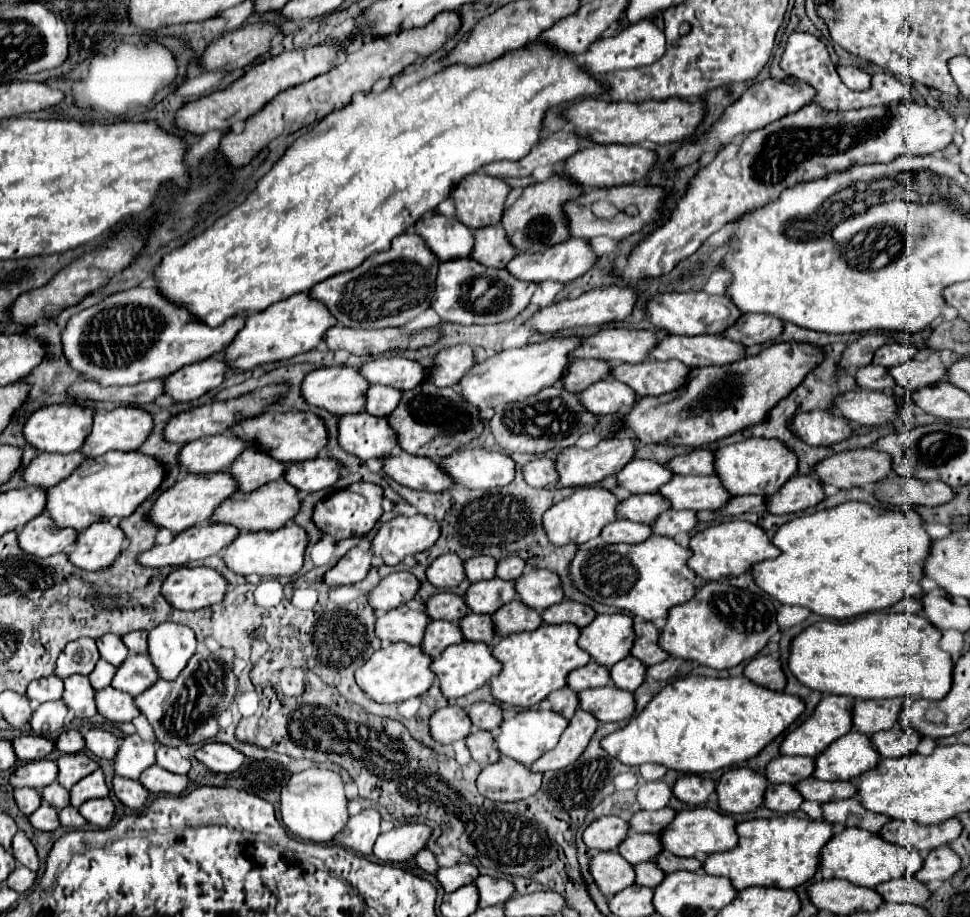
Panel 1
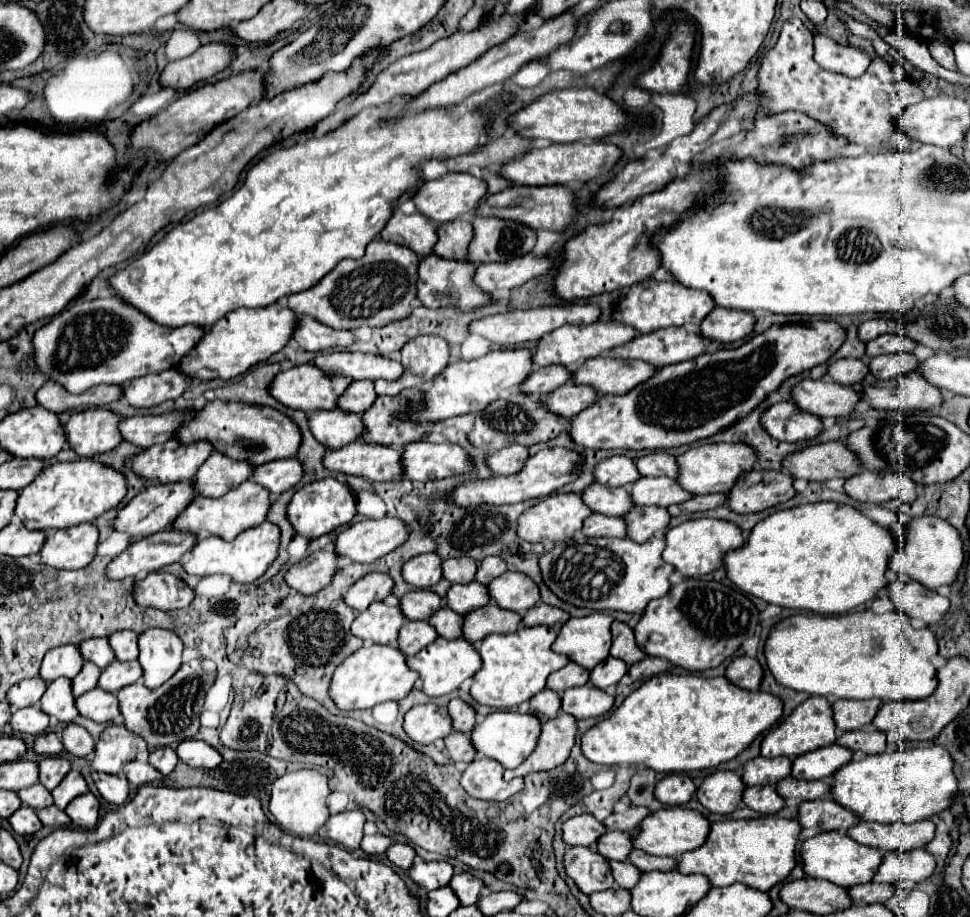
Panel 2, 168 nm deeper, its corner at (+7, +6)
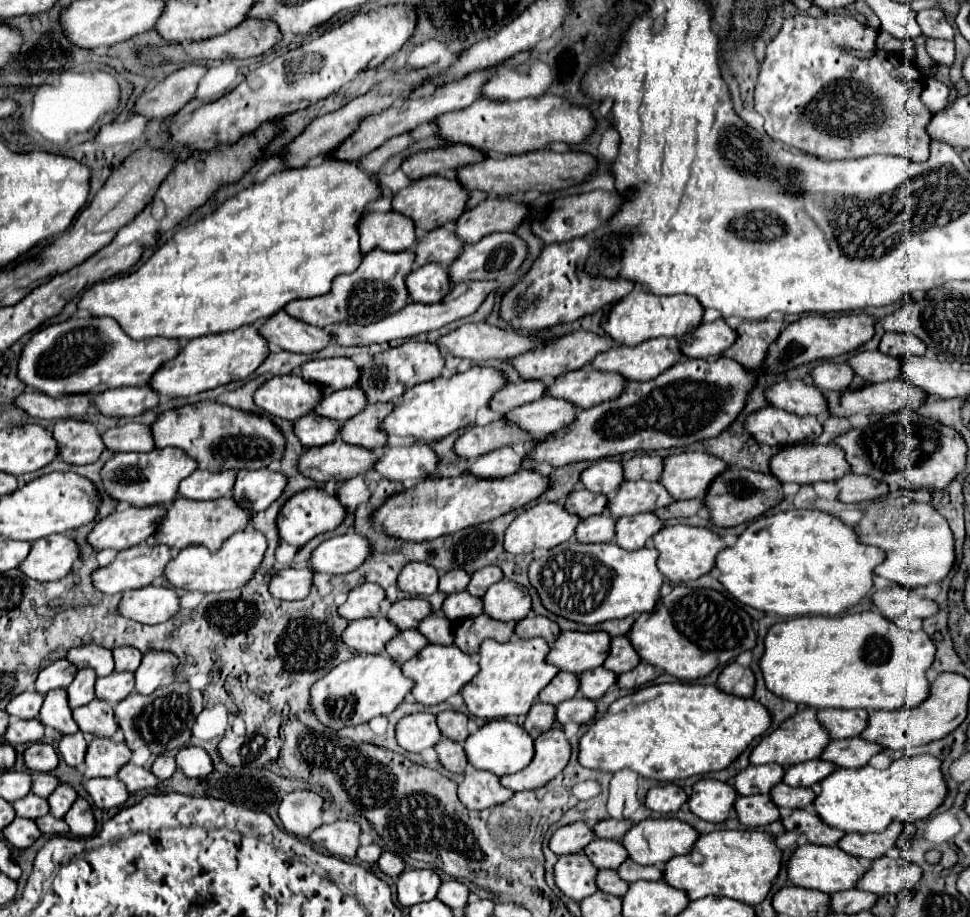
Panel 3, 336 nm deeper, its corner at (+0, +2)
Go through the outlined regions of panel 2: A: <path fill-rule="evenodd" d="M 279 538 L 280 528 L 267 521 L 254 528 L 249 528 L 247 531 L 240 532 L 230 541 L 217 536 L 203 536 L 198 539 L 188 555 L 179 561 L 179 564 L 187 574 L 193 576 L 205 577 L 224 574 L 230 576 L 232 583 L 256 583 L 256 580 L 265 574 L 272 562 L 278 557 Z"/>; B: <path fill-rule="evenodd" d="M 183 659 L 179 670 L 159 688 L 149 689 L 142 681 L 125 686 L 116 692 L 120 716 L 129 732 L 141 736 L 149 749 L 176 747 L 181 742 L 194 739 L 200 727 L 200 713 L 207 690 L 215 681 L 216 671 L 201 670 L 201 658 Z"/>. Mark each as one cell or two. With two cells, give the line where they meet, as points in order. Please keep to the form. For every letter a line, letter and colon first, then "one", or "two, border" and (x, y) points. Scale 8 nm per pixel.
A: one
B: one

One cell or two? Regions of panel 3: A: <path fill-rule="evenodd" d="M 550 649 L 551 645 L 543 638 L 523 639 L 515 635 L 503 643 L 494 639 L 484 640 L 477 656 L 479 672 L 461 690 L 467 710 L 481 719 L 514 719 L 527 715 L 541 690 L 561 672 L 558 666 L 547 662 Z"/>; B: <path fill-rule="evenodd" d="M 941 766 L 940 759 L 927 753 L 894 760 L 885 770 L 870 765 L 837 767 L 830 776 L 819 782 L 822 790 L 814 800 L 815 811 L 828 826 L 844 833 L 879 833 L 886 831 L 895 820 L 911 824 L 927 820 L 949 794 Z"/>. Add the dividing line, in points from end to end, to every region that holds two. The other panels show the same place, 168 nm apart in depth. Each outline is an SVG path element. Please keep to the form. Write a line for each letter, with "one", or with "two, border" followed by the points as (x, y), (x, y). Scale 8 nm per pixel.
A: one
B: one

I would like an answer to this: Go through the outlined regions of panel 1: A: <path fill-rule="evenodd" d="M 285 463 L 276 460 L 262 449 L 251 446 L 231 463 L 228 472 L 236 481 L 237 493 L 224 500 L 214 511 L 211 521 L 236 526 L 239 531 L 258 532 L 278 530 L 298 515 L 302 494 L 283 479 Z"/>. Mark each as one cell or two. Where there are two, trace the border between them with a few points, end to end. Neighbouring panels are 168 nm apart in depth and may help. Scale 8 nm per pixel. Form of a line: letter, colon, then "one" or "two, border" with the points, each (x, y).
A: two, border (282, 479), (268, 481), (251, 491), (237, 491)

